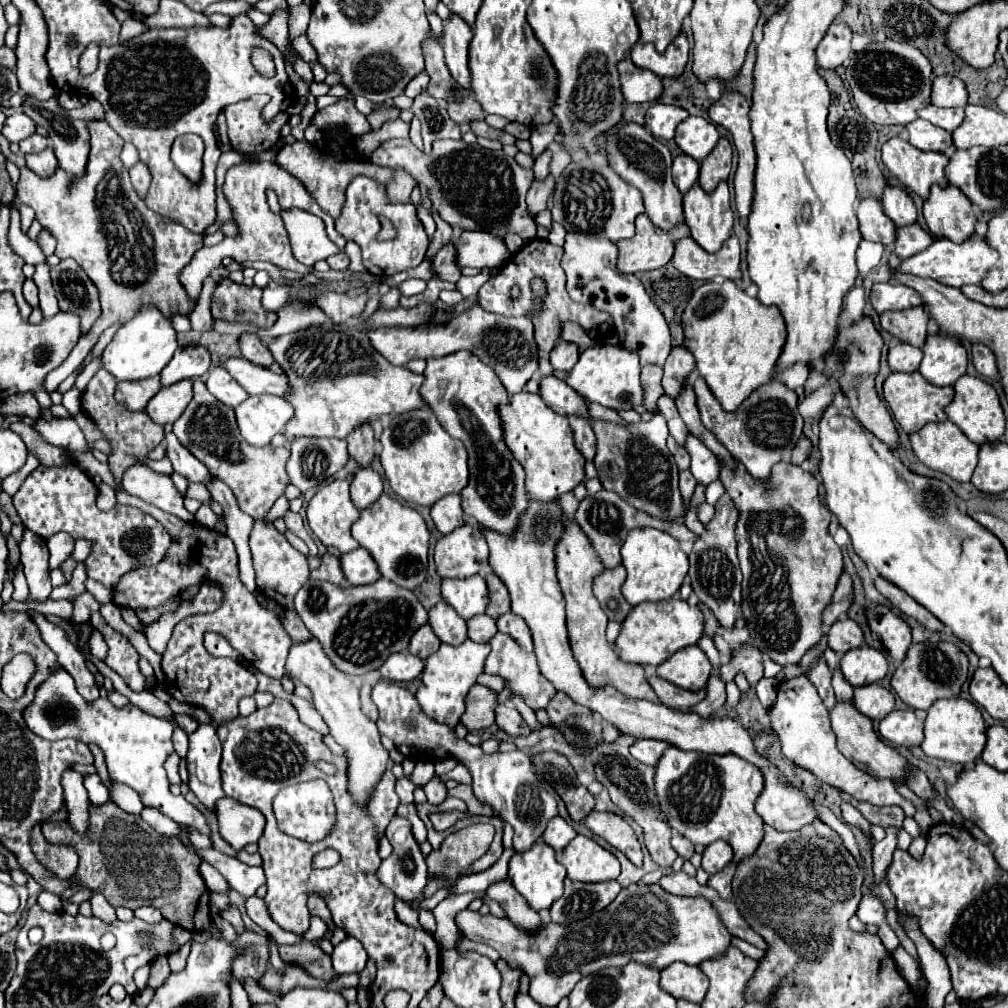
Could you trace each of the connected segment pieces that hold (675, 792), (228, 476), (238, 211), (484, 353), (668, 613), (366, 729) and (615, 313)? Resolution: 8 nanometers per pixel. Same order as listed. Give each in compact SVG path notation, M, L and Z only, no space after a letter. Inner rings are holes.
M667 748L655 766L655 790L659 798L659 810L665 814L665 822L691 840L693 844L711 844L725 840L733 848L733 860L719 876L709 878L709 886L719 892L723 900L731 896L731 880L737 864L751 856L763 840L763 820L755 812L755 800L763 790L763 774L757 766L741 760L739 756L683 752L679 748ZM695 768L695 780L681 780Z
M201 378L195 380L193 390L195 396L185 412L179 416L179 420L175 420L173 434L187 450L191 450L197 460L201 460L211 470L213 476L221 478L233 490L237 504L245 514L253 518L263 518L289 484L289 476L285 472L289 450L273 446L255 448L247 444L245 438L239 434L233 408L221 404L213 394L209 394Z
M243 162L239 166L233 166L227 170L225 182L223 182L223 196L231 206L231 214L233 214L233 222L237 224L239 234L235 238L225 236L217 245L211 247L202 247L201 250L195 252L195 258L191 258L191 262L183 268L183 288L187 290L187 294L191 294L191 298L199 298L201 292L201 284L203 280L209 276L211 270L215 270L215 266L221 266L221 260L225 256L231 256L235 262L243 262L243 260L261 260L261 262L271 262L275 266L287 268L287 270L295 270L301 274L307 274L311 268L307 268L305 264L301 264L291 251L288 233L285 230L280 215L271 212L267 198L265 198L265 190L271 188L275 190L279 204L283 210L289 208L301 208L305 212L311 212L315 216L319 216L325 222L329 240L335 242L339 248L345 248L345 240L343 236L335 230L335 220L325 214L321 210L321 206L311 198L311 194L307 194L307 188L291 174L287 174L281 166L271 164L271 162Z
M481 308L467 314L471 322L463 322L463 316L459 320L449 320L443 326L435 324L421 324L415 328L375 328L367 333L371 346L385 356L393 366L405 366L413 358L441 358L457 350L467 350L477 354L485 364L493 366L495 374L503 382L505 390L509 394L517 394L525 388L527 380L537 370L537 344L533 338L533 324L529 316L519 318L499 318L495 314L489 314Z
M677 596L659 602L643 602L635 606L621 624L621 634L615 646L623 662L631 662L639 666L659 666L667 658L671 658L677 650L695 646L699 638L705 634L703 628L705 622L699 606L689 606L685 600Z
M315 638L291 646L285 670L289 676L299 678L311 690L317 712L323 716L325 724L331 730L331 736L345 748L345 756L349 758L349 792L353 798L363 802L387 770L389 752L381 744L377 724L369 720L361 710L359 688L349 680L349 676L333 666Z
M567 232L563 250L565 254L561 258L561 268L567 274L569 296L579 304L593 306L595 310L603 310L611 314L619 342L641 358L641 366L647 366L647 364L663 366L671 352L669 326L663 314L659 312L659 308L647 296L641 280L637 280L631 274L621 274L617 270L615 266L617 246L611 240L591 238L589 234Z

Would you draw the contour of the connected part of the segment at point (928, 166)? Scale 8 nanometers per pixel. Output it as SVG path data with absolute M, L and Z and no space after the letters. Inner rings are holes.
M895 136L883 144L883 164L887 170L911 192L923 200L929 196L931 184L949 186L945 178L945 166L949 158L939 152L921 152L903 138Z

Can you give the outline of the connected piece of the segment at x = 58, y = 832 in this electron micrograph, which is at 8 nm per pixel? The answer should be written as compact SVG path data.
M107 802L101 808L91 806L89 812L91 822L85 836L79 836L67 820L43 824L43 834L49 842L73 842L77 848L79 868L75 878L79 882L95 892L101 892L115 908L125 906L137 910L141 906L155 906L169 922L189 932L207 930L213 934L213 938L219 938L219 932L209 914L209 890L199 876L201 860L197 854L187 852L187 848L183 848L175 838L155 834L147 822L143 822L139 816L125 814L113 802Z

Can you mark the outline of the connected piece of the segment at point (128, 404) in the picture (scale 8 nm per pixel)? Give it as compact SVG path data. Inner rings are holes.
M159 376L147 380L143 378L139 382L119 382L115 390L115 400L129 410L145 410L151 396L155 396L159 390L161 390Z

